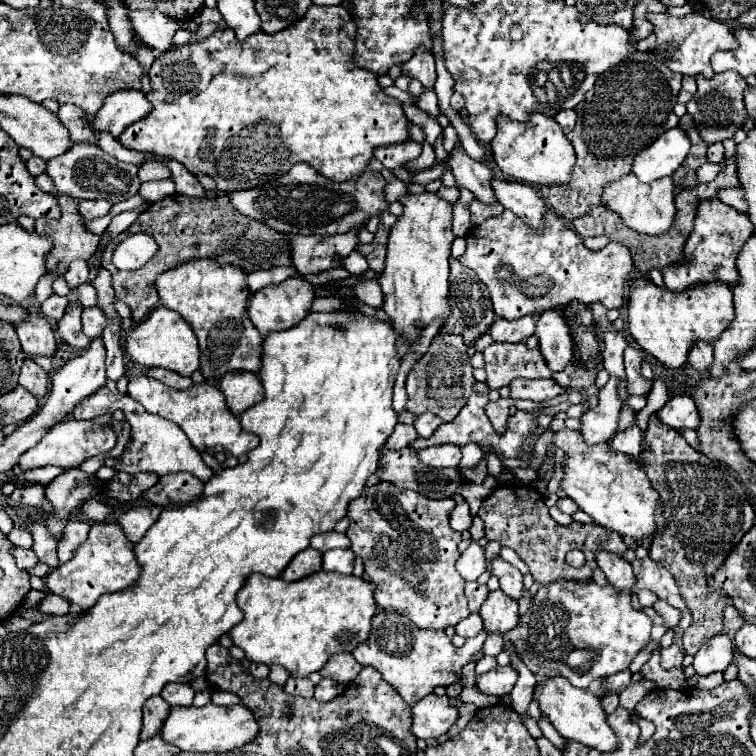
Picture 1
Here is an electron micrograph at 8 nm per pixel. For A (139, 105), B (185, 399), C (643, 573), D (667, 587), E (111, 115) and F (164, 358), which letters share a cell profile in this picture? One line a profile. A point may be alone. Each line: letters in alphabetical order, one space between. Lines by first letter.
A E
B
C D
F

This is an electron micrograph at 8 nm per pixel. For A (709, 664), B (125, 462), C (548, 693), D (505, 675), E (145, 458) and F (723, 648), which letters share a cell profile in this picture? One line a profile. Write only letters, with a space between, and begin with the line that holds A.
A F
B E
C
D

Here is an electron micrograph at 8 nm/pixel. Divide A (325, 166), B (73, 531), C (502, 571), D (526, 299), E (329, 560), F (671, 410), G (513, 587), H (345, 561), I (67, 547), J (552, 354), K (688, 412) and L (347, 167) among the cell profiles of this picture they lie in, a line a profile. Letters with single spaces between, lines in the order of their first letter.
A L
B I
C G
D
E H
F K
J

